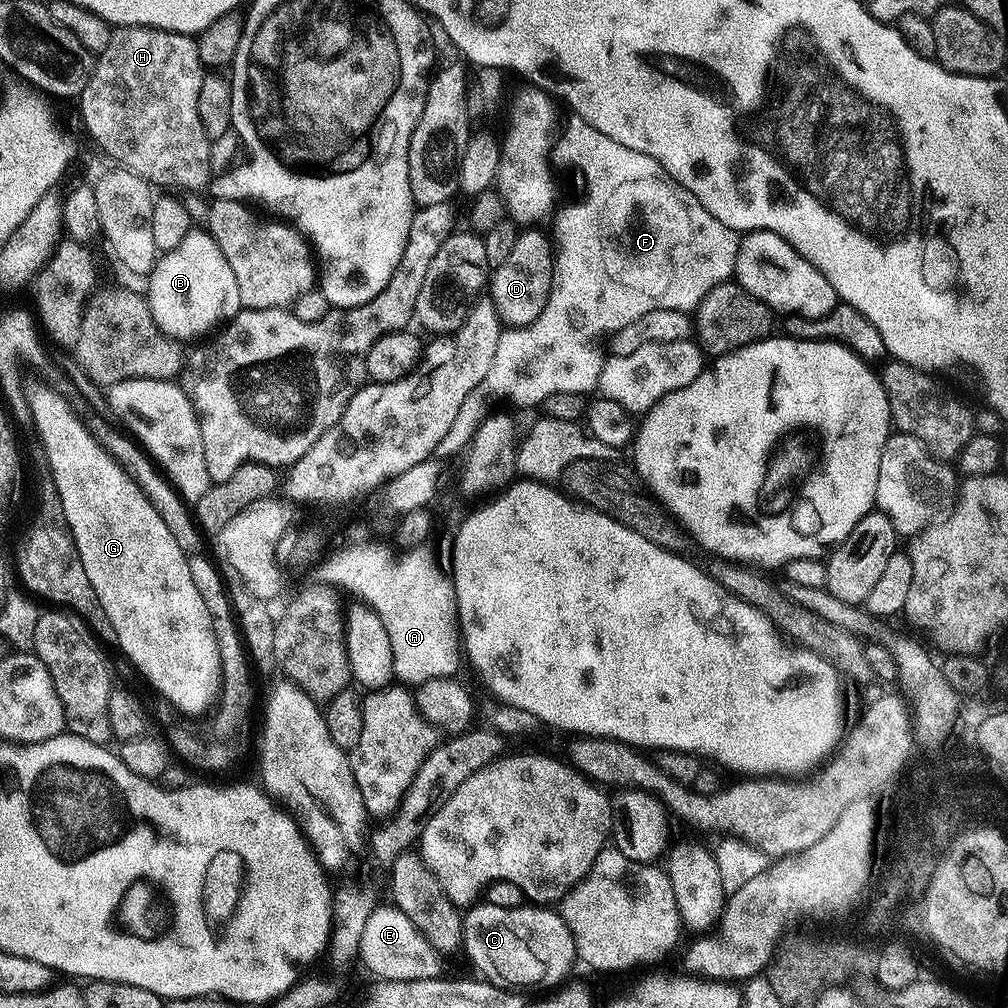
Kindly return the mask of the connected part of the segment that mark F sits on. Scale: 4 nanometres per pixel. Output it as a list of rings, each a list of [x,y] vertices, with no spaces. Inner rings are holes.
[[[569,115],[567,117],[568,125],[564,128],[564,133],[557,135],[554,140],[554,147],[551,149],[550,156],[553,161],[556,160],[560,164],[569,164],[574,171],[580,175],[580,180],[584,183],[584,197],[581,200],[576,200],[573,204],[564,204],[555,209],[554,217],[556,216],[556,236],[554,235],[554,263],[552,266],[552,289],[548,295],[548,301],[544,307],[544,312],[536,319],[532,325],[523,329],[522,334],[516,334],[516,337],[505,335],[498,342],[498,350],[494,354],[494,362],[490,366],[490,374],[486,381],[486,388],[489,388],[492,392],[501,392],[504,396],[509,396],[514,403],[520,408],[532,408],[535,406],[543,405],[544,401],[549,400],[554,394],[574,394],[575,392],[582,392],[585,394],[591,393],[599,385],[600,375],[602,374],[602,366],[606,359],[606,352],[600,349],[600,340],[607,341],[609,338],[616,335],[616,332],[622,330],[624,326],[630,326],[630,322],[634,322],[634,318],[642,318],[642,314],[650,314],[650,310],[678,310],[679,312],[691,313],[700,304],[702,298],[706,298],[706,294],[710,294],[710,290],[714,290],[714,286],[731,281],[736,271],[736,255],[740,249],[741,237],[732,229],[722,226],[722,222],[718,222],[718,218],[714,218],[714,214],[710,214],[710,210],[706,210],[702,206],[702,202],[698,202],[698,198],[694,198],[694,194],[682,187],[674,178],[670,178],[670,174],[666,174],[666,170],[662,170],[662,166],[658,162],[654,162],[654,158],[650,158],[646,154],[638,154],[638,150],[630,150],[630,146],[622,146],[622,142],[614,142],[614,138],[606,138],[606,134],[602,134],[598,130],[594,130],[594,126],[590,126],[580,116]]]

